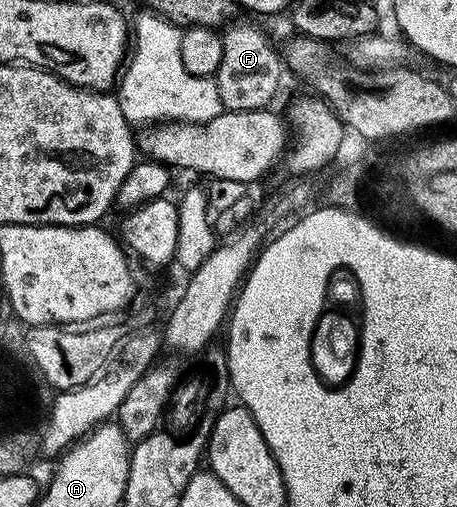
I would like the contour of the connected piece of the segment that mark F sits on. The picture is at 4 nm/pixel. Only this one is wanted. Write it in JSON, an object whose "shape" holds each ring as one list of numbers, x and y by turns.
{"shape":[[232,22,226,25,222,33,223,45,221,46,221,66,213,77,217,91,221,96,224,109,228,112,252,112,258,108,266,109,267,104,279,92,279,83,285,76,285,60,277,49,271,45,271,40,255,24,239,24]]}

